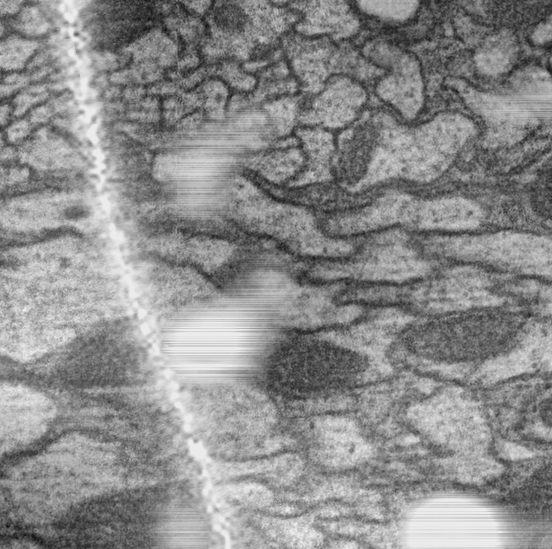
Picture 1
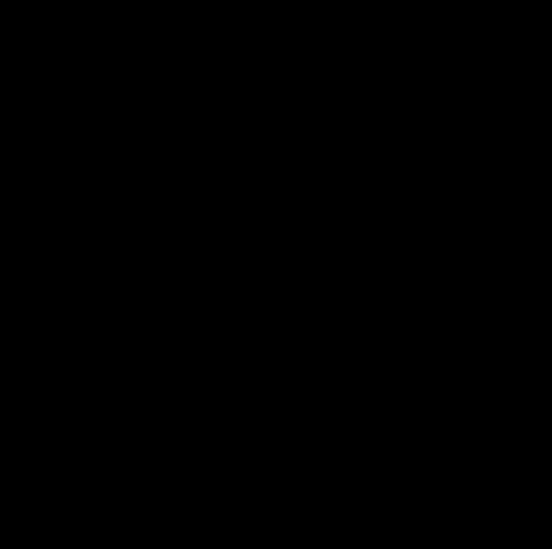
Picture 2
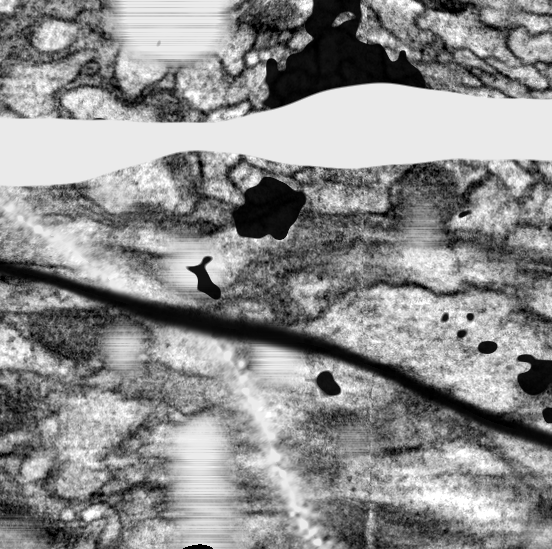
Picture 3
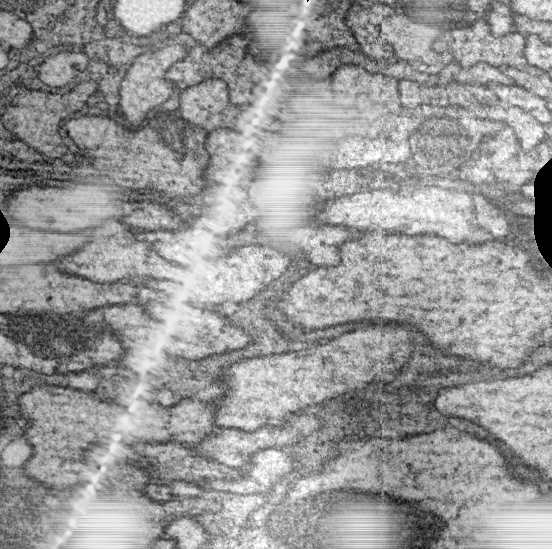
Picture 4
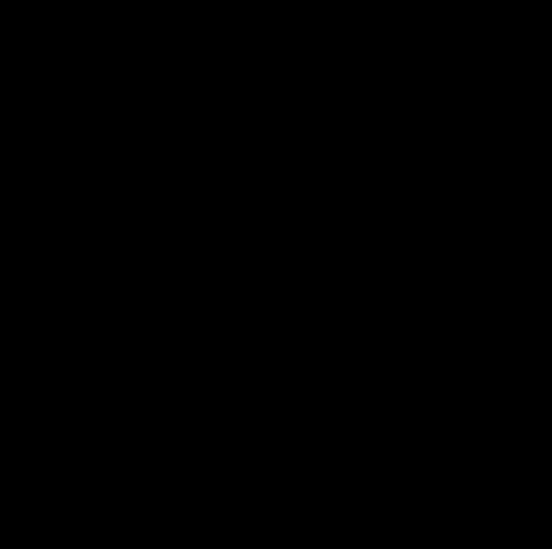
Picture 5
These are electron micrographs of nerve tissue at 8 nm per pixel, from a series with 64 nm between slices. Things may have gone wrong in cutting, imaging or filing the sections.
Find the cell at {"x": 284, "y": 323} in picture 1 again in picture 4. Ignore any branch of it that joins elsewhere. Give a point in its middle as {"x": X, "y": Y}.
{"x": 250, "y": 269}

